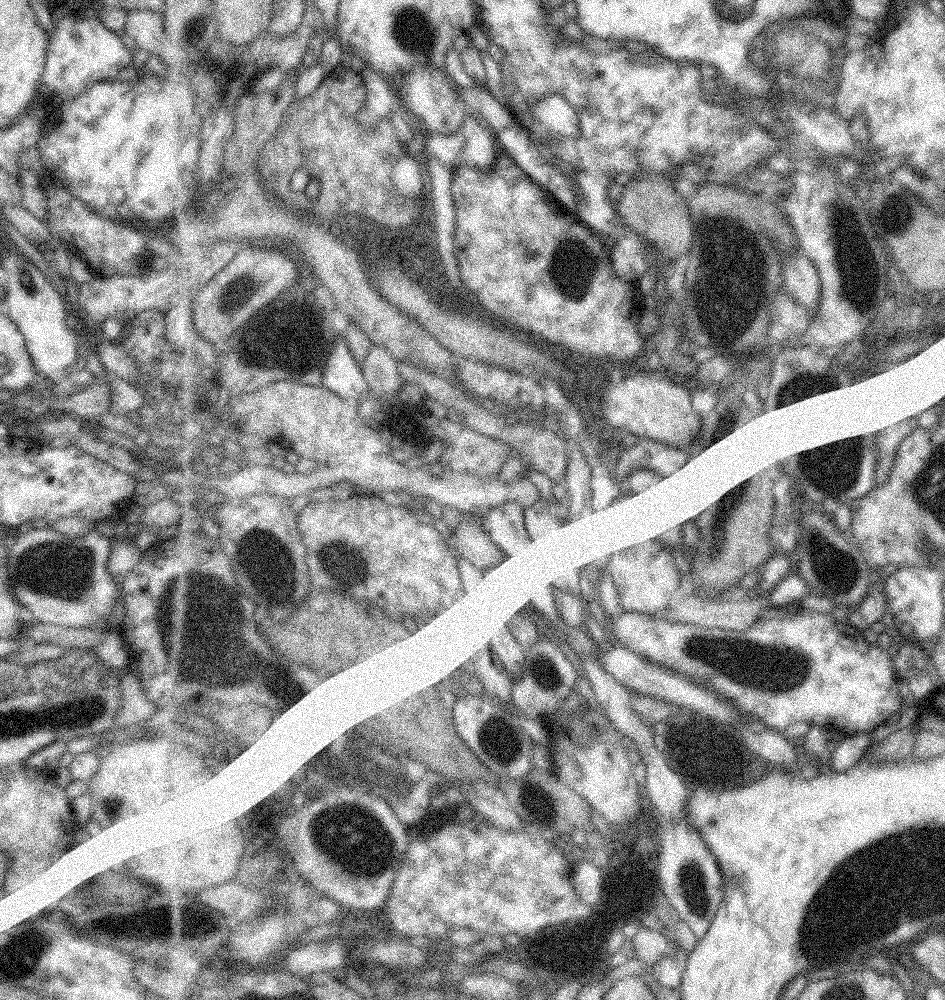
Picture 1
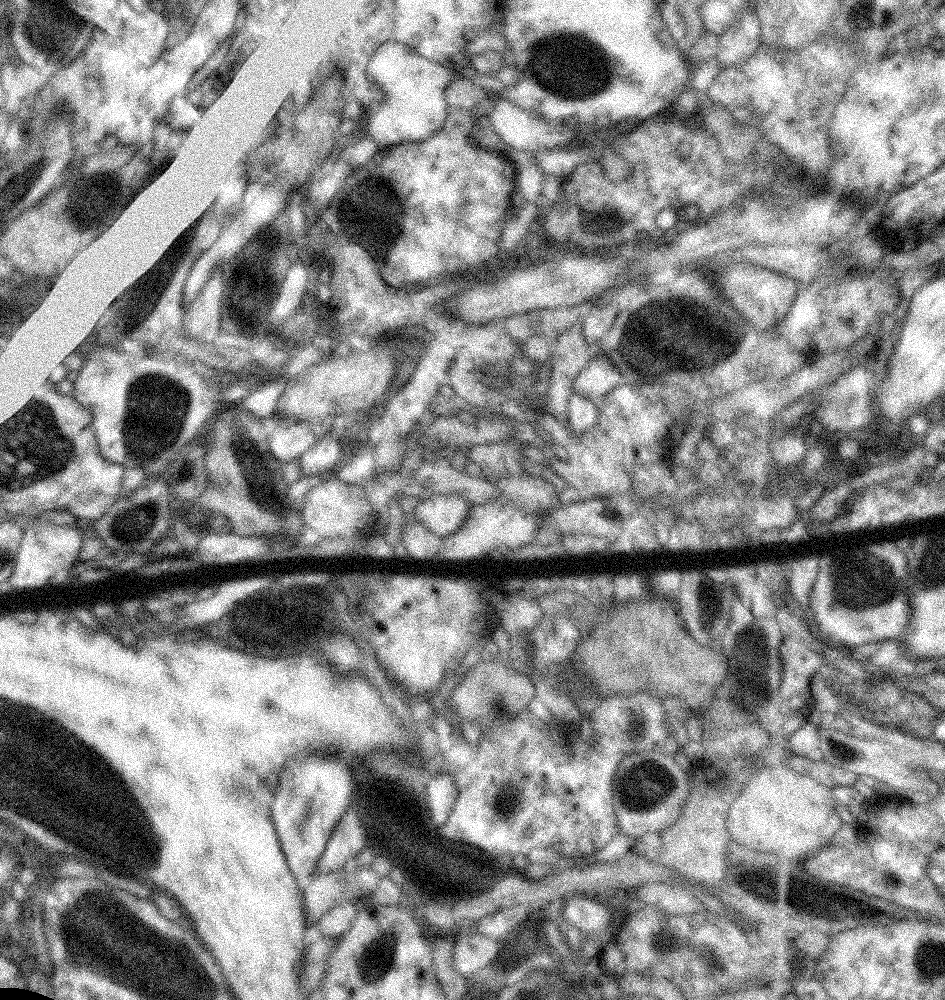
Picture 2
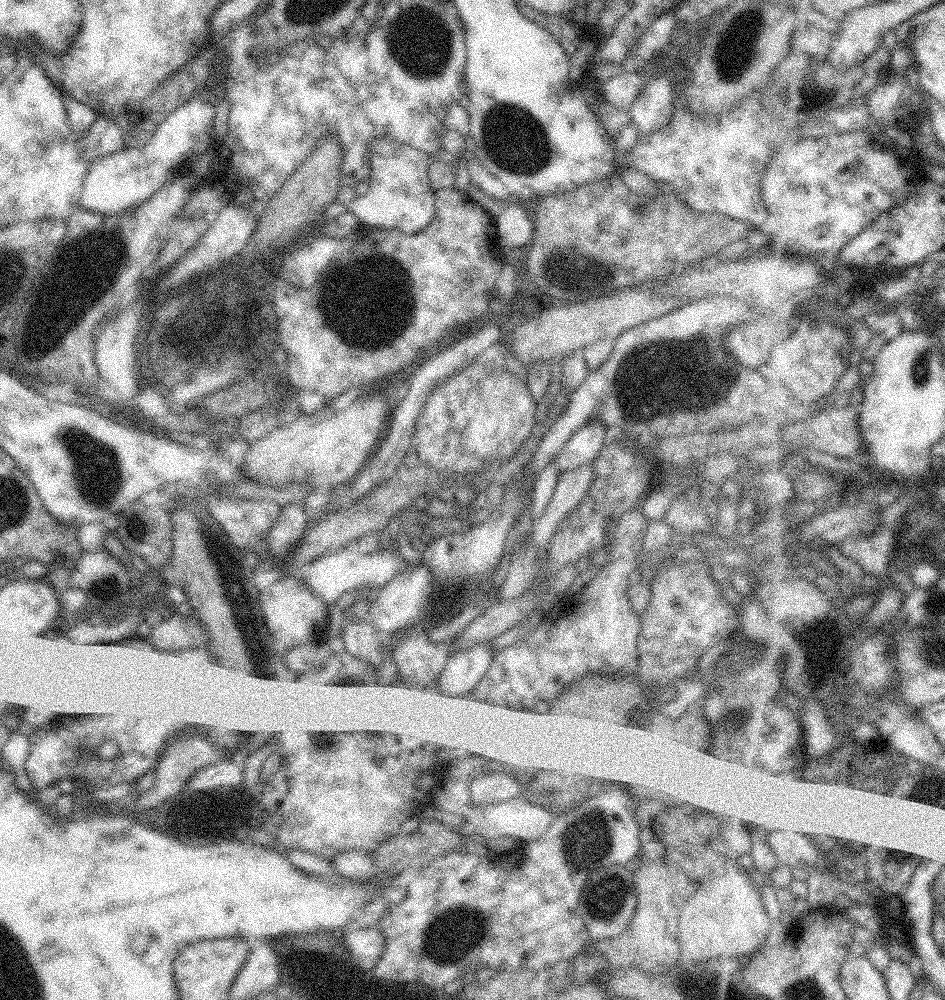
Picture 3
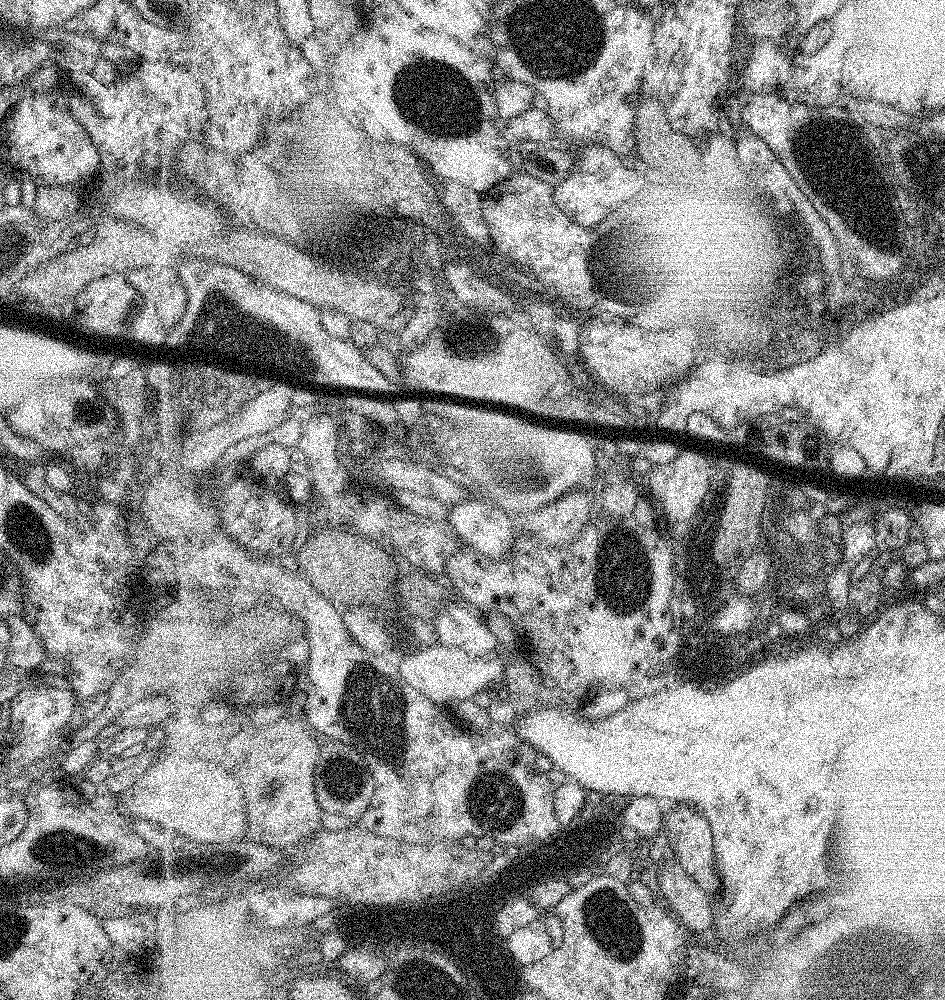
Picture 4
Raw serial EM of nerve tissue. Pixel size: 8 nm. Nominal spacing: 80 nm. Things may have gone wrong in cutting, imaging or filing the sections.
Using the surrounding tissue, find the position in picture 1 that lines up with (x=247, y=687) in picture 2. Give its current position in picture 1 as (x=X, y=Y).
(x=731, y=809)

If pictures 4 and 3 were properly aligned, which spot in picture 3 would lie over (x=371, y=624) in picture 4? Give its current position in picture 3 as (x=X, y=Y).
(x=580, y=782)

